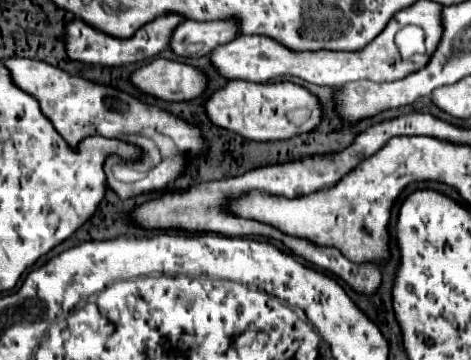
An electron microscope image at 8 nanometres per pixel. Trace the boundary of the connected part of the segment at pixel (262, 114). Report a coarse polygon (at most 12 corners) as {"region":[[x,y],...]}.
{"region":[[228,81],[214,125],[254,141],[304,135],[318,99],[294,83]]}

